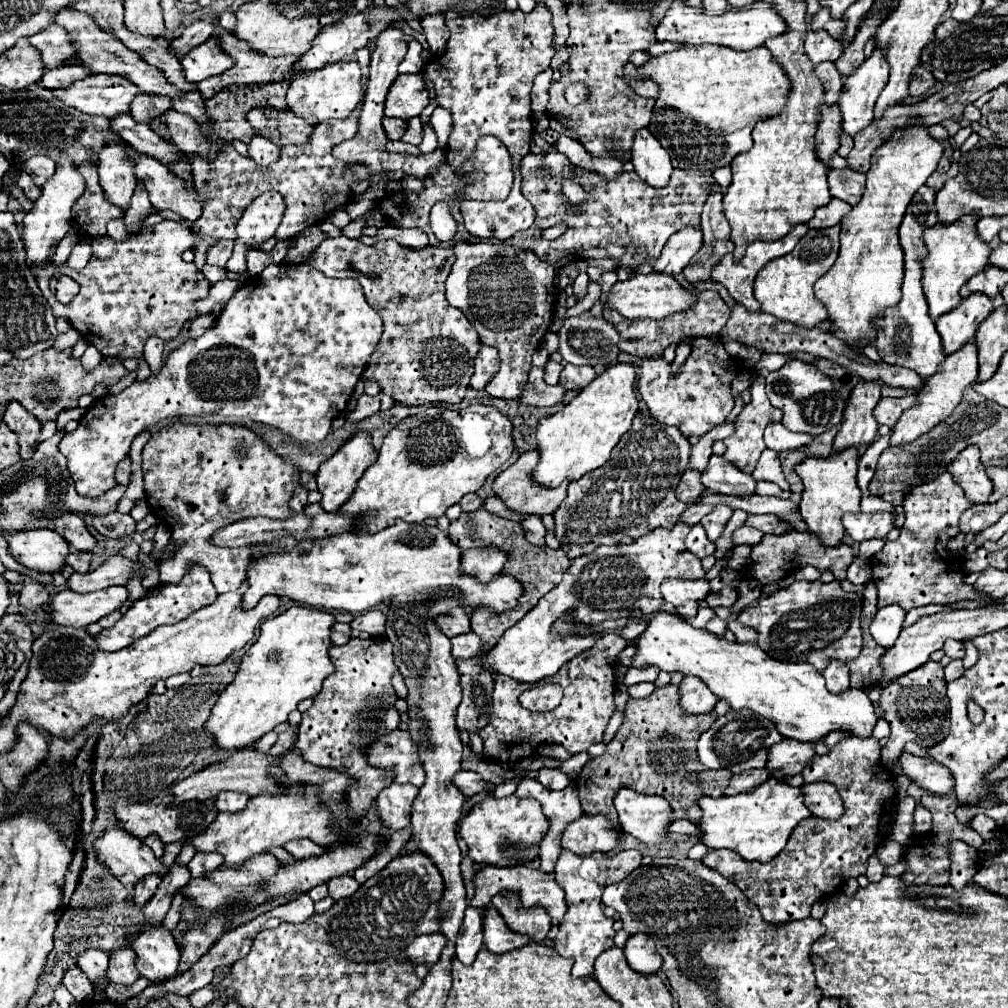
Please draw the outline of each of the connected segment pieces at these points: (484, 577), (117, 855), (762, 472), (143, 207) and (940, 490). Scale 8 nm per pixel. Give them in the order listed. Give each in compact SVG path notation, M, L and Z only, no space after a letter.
M477 548L477 550L461 552L463 574L471 574L481 582L489 582L495 574L499 574L505 562L507 562L507 554L493 548Z
M121 826L105 828L93 842L99 864L107 866L109 872L119 878L125 886L137 884L147 874L167 874L167 866L153 856L153 850L139 838L127 834Z
M763 450L759 462L757 462L757 468L753 470L751 474L755 480L767 480L767 482L775 482L781 490L789 490L789 484L783 476L783 470L781 470L781 462L777 458L777 452L773 450Z
M137 182L137 190L131 198L131 206L125 212L125 224L127 226L135 226L139 220L143 220L149 212L153 210L149 198L147 198L147 190L143 190L143 182Z
M949 472L933 482L911 488L905 496L905 524L895 542L885 542L883 550L869 558L873 582L879 590L879 608L891 602L909 602L911 608L927 604L953 604L959 600L993 600L975 592L973 586L963 582L963 570L947 550L947 542L959 534L959 516L971 506L963 490L955 486Z

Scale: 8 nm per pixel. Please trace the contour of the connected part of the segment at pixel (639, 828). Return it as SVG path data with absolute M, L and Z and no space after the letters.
M621 788L613 804L619 814L621 828L645 844L661 844L667 836L671 806L661 796L639 794L631 788Z

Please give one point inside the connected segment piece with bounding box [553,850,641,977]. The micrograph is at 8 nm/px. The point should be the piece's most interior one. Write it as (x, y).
(585, 932)

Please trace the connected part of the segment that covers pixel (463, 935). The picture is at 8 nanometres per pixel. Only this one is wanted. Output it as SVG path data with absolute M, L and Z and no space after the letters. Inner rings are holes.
M469 906L465 910L465 920L457 936L457 960L463 964L473 964L481 948L483 948L483 910Z

